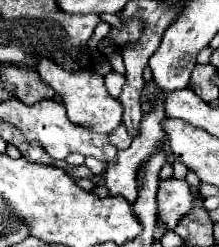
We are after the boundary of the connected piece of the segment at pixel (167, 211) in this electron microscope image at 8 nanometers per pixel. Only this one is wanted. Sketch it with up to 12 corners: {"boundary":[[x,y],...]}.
{"boundary":[[161,181],[157,199],[167,231],[195,201],[187,181]]}

